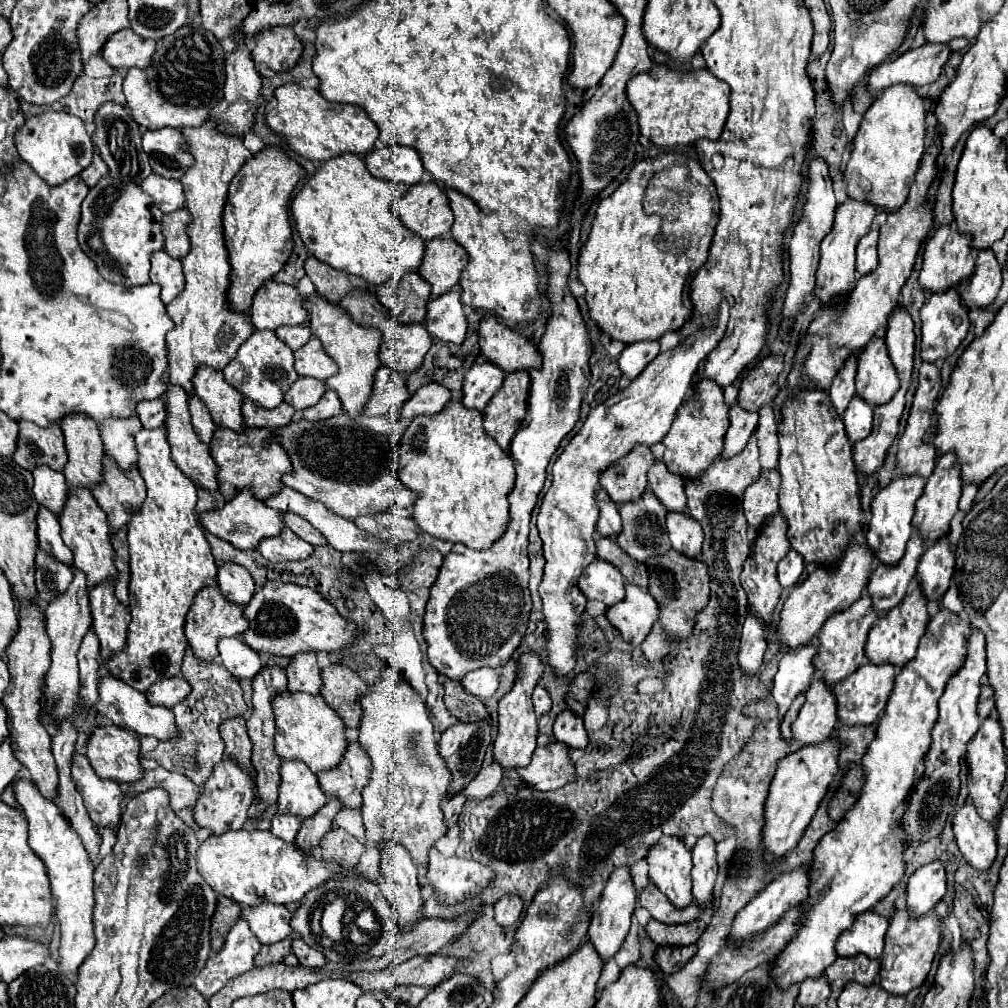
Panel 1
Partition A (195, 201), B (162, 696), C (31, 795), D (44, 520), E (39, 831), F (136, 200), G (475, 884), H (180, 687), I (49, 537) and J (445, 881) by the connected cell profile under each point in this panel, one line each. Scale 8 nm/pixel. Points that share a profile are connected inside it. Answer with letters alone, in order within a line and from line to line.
A
B H
C E
D I
F
G J

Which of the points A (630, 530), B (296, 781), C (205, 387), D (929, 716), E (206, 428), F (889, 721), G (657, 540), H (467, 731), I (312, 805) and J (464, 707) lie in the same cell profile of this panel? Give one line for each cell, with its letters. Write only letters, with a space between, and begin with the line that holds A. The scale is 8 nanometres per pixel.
A G
B I
C
D F
E
H
J

